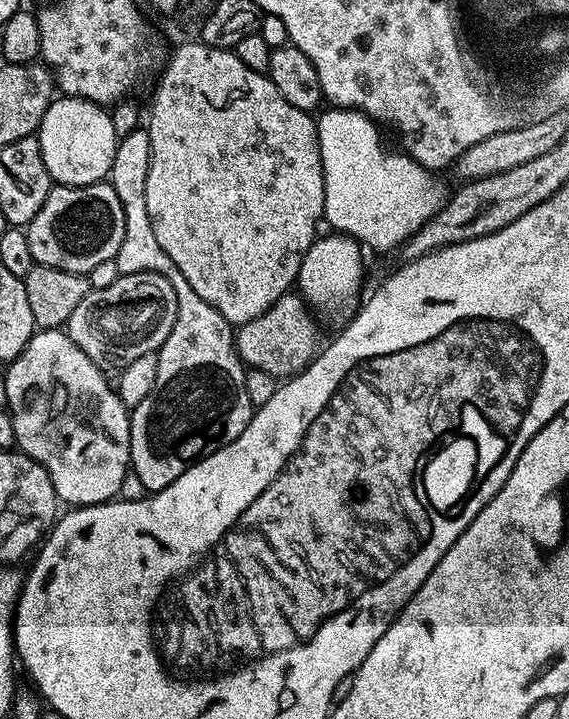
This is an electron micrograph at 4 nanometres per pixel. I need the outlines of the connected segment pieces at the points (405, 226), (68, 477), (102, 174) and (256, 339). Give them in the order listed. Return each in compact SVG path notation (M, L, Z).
M335 106L327 110L321 111L316 120L324 171L323 223L337 233L351 236L365 249L377 248L380 252L399 249L438 214L450 195L449 189L444 189L443 182L436 177L439 175L428 170L391 172L388 156L380 145L381 129L364 113Z
M42 328L33 331L32 337L26 342L26 346L7 365L8 373L4 376L2 387L5 390L4 400L6 401L6 411L13 422L14 434L16 435L15 447L29 456L34 462L38 462L50 474L50 482L54 482L57 501L68 503L68 506L79 506L85 508L91 504L104 504L108 500L117 499L120 495L122 480L130 473L130 410L120 400L120 393L115 387L108 385L105 369L99 368L70 337L67 331L58 328Z
M61 95L53 99L46 110L38 129L40 145L42 146L42 162L46 162L46 170L52 175L57 185L86 186L101 183L112 169L116 153L117 138L114 134L112 113L103 104L95 104L86 98Z
M283 296L274 302L274 306L270 306L270 310L266 310L266 314L258 314L258 318L235 329L236 352L249 369L265 371L275 378L291 378L296 373L303 372L318 355L321 344L316 323L317 317L304 303L303 296Z

